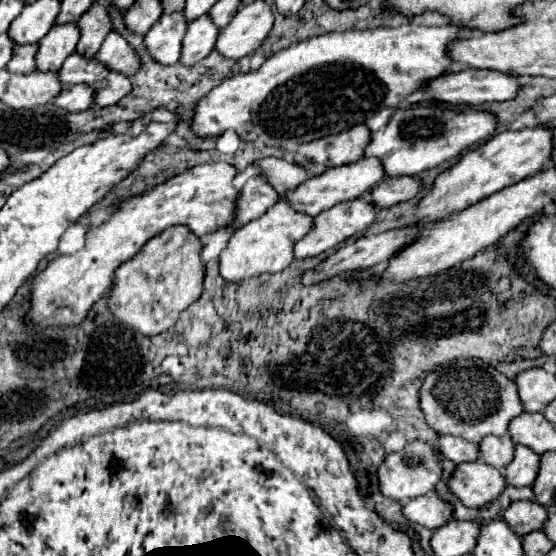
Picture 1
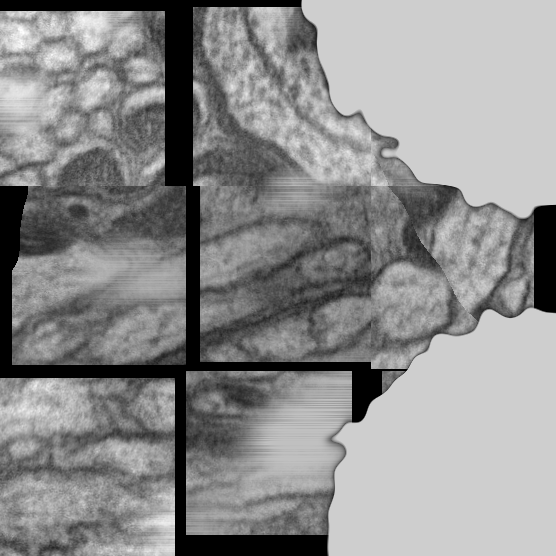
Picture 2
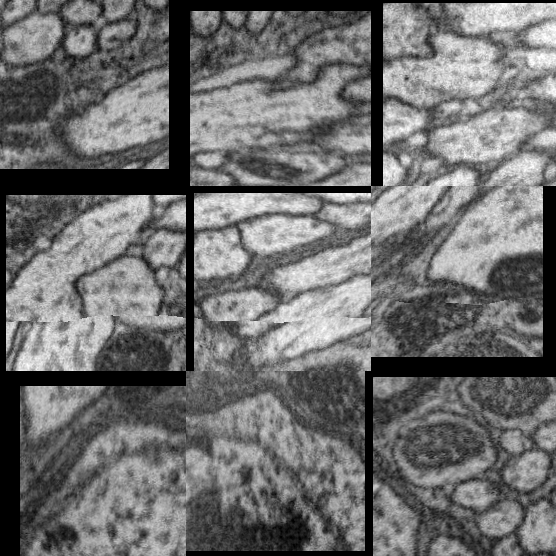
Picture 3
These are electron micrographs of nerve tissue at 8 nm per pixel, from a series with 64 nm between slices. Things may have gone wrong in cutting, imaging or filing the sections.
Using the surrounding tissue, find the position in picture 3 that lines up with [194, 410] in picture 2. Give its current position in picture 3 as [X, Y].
[344, 153]

